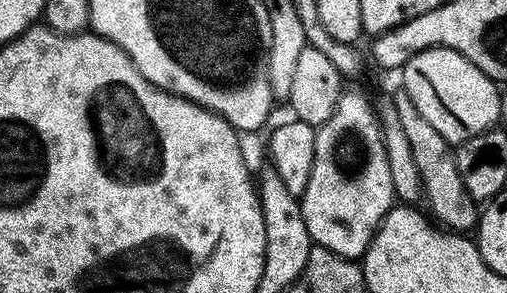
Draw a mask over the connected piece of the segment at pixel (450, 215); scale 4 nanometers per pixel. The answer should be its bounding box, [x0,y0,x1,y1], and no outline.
[391,86,479,232]

